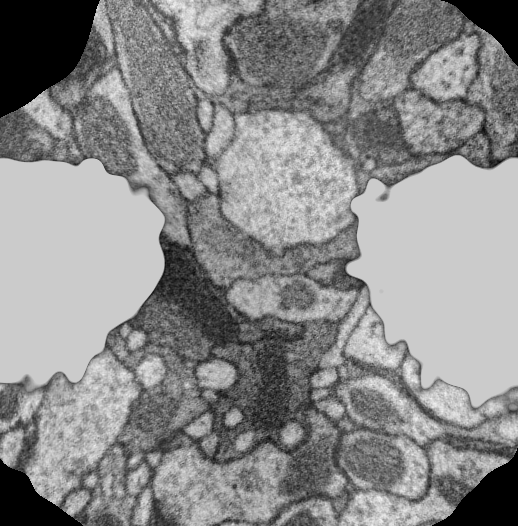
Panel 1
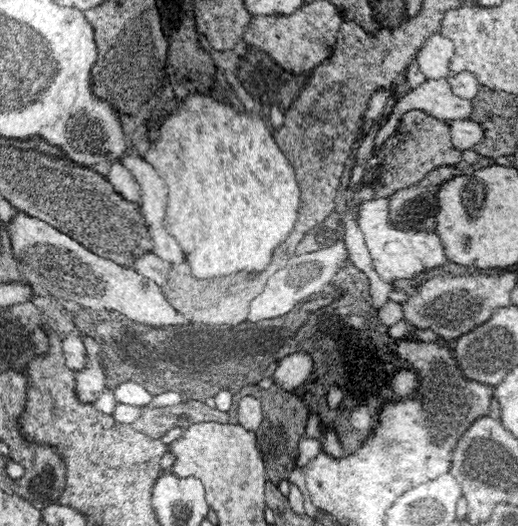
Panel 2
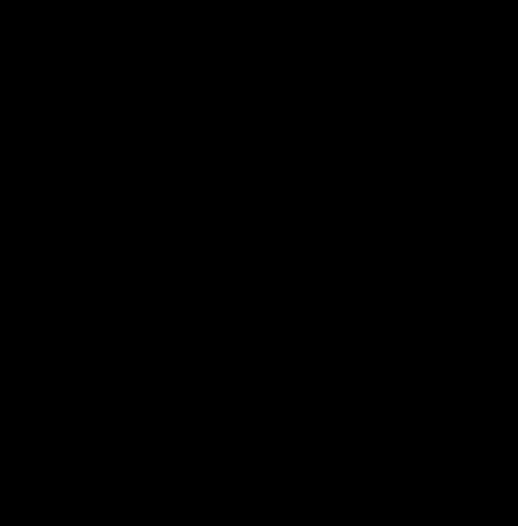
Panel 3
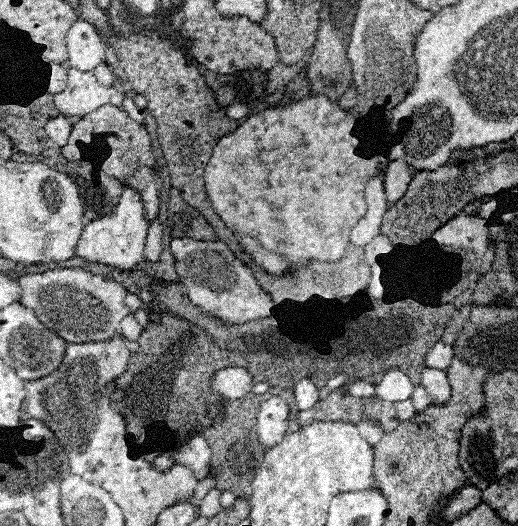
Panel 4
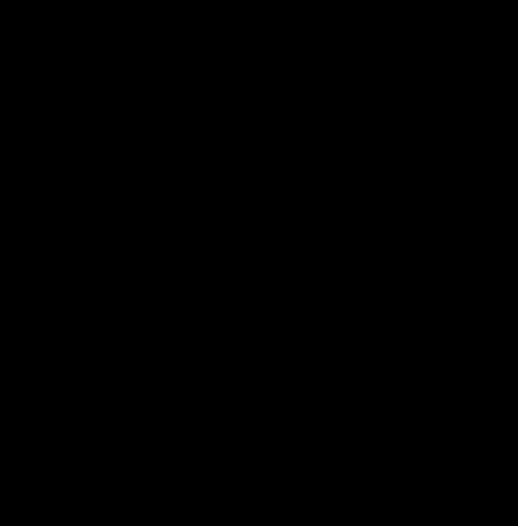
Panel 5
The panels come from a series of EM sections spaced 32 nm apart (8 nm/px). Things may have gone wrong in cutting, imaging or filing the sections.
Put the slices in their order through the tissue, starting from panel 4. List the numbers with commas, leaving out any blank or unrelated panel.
4, 2, 1

